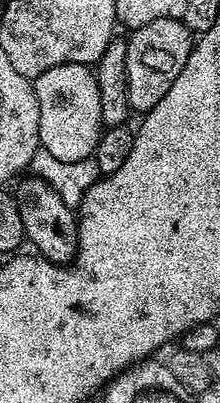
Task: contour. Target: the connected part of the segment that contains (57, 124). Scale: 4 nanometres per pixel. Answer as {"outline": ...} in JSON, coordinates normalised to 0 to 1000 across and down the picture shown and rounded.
{"outline":[[[336,154],[259,161],[150,199],[150,226],[177,258],[182,365],[291,404],[418,390],[473,310],[427,176]]]}

